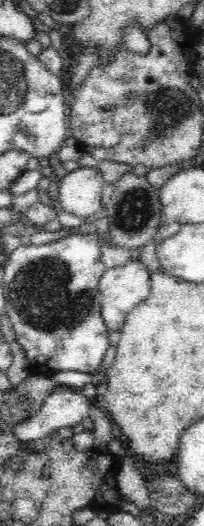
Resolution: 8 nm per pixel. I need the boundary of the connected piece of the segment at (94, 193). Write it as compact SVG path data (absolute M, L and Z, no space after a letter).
M79 167L63 172L59 181L58 207L83 219L99 210L105 184L97 168Z

